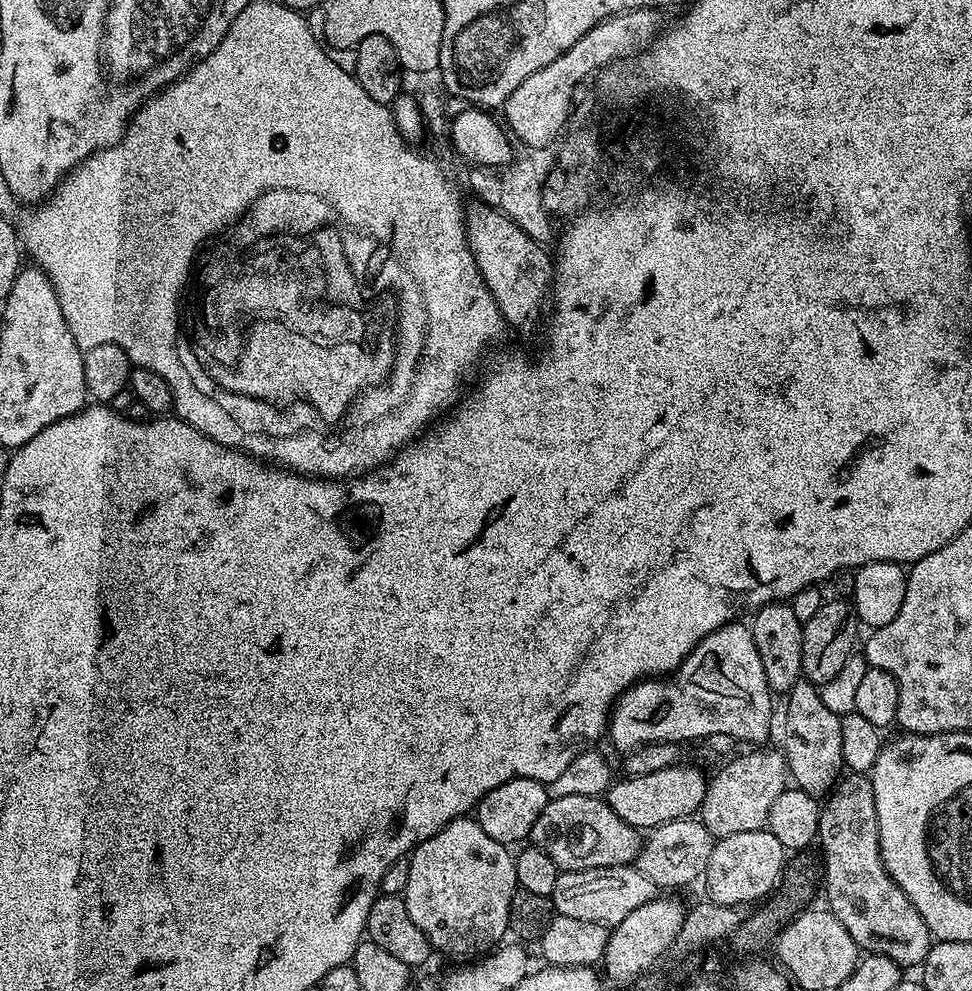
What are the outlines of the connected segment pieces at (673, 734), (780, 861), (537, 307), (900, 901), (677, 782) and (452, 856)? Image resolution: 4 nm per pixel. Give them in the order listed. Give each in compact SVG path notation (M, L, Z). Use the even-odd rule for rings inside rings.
M733 622L724 624L718 630L714 630L710 634L706 634L706 638L702 638L702 642L698 642L698 646L694 646L694 650L688 657L676 667L675 672L656 679L641 680L639 684L633 684L619 701L612 706L612 715L608 721L607 739L612 739L612 744L621 754L635 752L638 748L643 748L646 744L654 744L657 742L681 742L680 740L700 740L703 741L709 736L731 736L733 741L749 740L749 745L760 746L764 739L768 736L768 731L772 728L772 699L774 693L766 682L766 672L762 670L762 658L758 658L758 646L754 646L754 634L751 627L744 622Z
M764 828L719 837L713 843L710 862L702 877L702 884L708 887L707 899L726 906L752 906L763 901L781 883L786 868L784 856L786 849L782 842L778 842L778 838Z
M472 202L467 205L464 217L464 229L468 235L468 245L474 254L474 262L486 282L486 286L492 292L494 302L498 306L503 323L512 328L517 328L520 332L532 332L536 328L536 323L540 320L540 311L545 311L546 297L550 292L550 285L554 275L554 260L546 253L545 245L534 242L526 230L514 226L506 214L494 210L488 204Z
M848 774L828 792L820 809L820 834L818 848L824 851L824 888L828 891L827 907L836 915L838 922L846 926L846 934L854 938L856 947L874 956L885 956L901 969L908 970L923 965L934 943L931 930L926 926L922 914L906 898L906 894L888 876L880 853L878 818L874 806L874 786L864 774Z
M677 762L668 768L647 772L644 776L617 779L606 793L610 810L614 810L622 822L641 830L651 830L671 820L683 820L699 813L708 780L698 769L684 763Z
M474 818L450 821L445 828L438 830L438 834L420 841L407 857L407 862L410 879L402 893L406 910L410 910L414 926L426 934L437 953L449 952L452 956L472 958L495 949L505 939L509 931L510 902L518 890L516 862L513 853L505 845L494 842Z

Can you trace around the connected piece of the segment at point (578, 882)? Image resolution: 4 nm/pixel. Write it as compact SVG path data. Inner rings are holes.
M623 864L613 868L591 868L581 872L561 872L558 882L554 882L554 890L551 894L551 902L555 915L566 918L582 918L582 922L598 922L615 926L618 922L625 920L630 913L638 910L638 906L646 906L646 902L655 900L658 889L646 874L642 874L635 866Z

